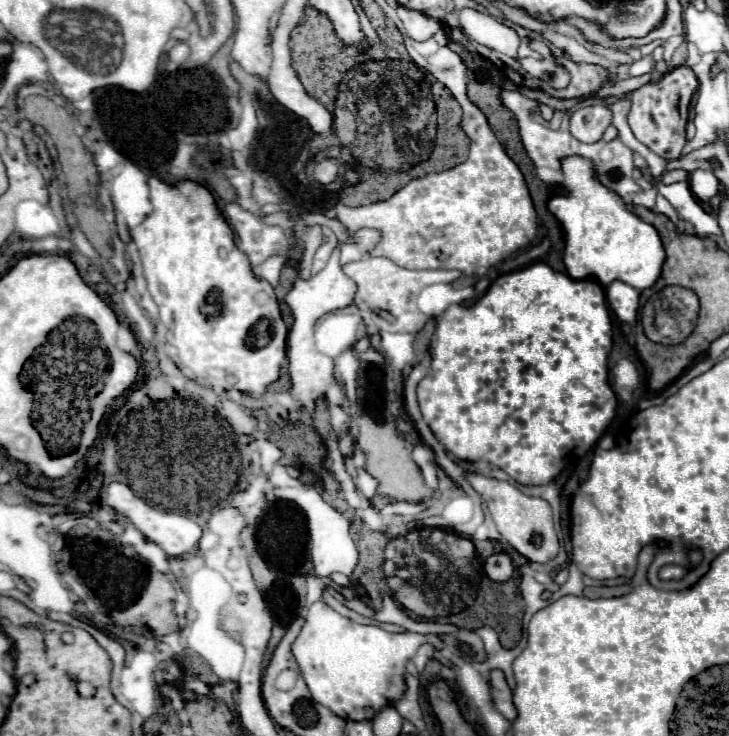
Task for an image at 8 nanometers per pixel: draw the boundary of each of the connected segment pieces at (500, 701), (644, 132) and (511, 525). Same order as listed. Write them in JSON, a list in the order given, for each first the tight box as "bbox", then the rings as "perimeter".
[{"bbox":[490,670,516,720],"perimeter":[[[492,670],[490,674],[490,686],[492,686],[492,698],[494,698],[494,706],[508,718],[514,720],[516,718],[516,708],[512,702],[512,688],[508,686],[504,672],[500,670]]]},{"bbox":[628,66,700,160],"perimeter":[[[678,66],[666,72],[658,82],[648,82],[632,92],[632,110],[628,112],[628,124],[634,136],[664,160],[680,160],[686,146],[688,110],[694,92],[700,88],[700,80],[690,66]]]},{"bbox":[468,474,560,564],"perimeter":[[[468,474],[468,482],[472,488],[486,500],[488,510],[492,514],[492,520],[502,534],[502,538],[514,546],[524,558],[530,562],[540,562],[546,564],[558,556],[560,542],[554,532],[554,522],[552,522],[552,508],[546,500],[542,498],[532,498],[522,494],[516,486],[508,482],[500,482],[494,478],[486,478],[480,474]]]}]

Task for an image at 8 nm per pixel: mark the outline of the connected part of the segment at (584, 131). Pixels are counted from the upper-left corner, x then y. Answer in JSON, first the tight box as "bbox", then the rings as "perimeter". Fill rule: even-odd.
{"bbox":[570,106,612,142],"perimeter":[[[584,106],[570,116],[570,132],[580,142],[598,142],[612,122],[612,110],[608,106]]]}

